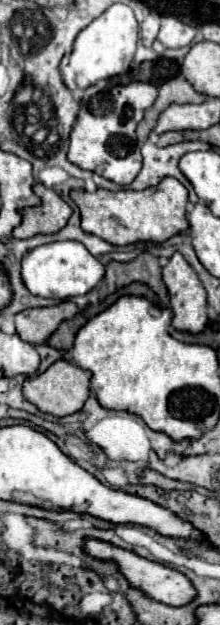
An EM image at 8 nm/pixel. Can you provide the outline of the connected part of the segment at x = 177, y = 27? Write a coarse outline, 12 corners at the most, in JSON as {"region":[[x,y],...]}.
{"region":[[164,16],[158,40],[166,48],[188,46],[194,28]]}

